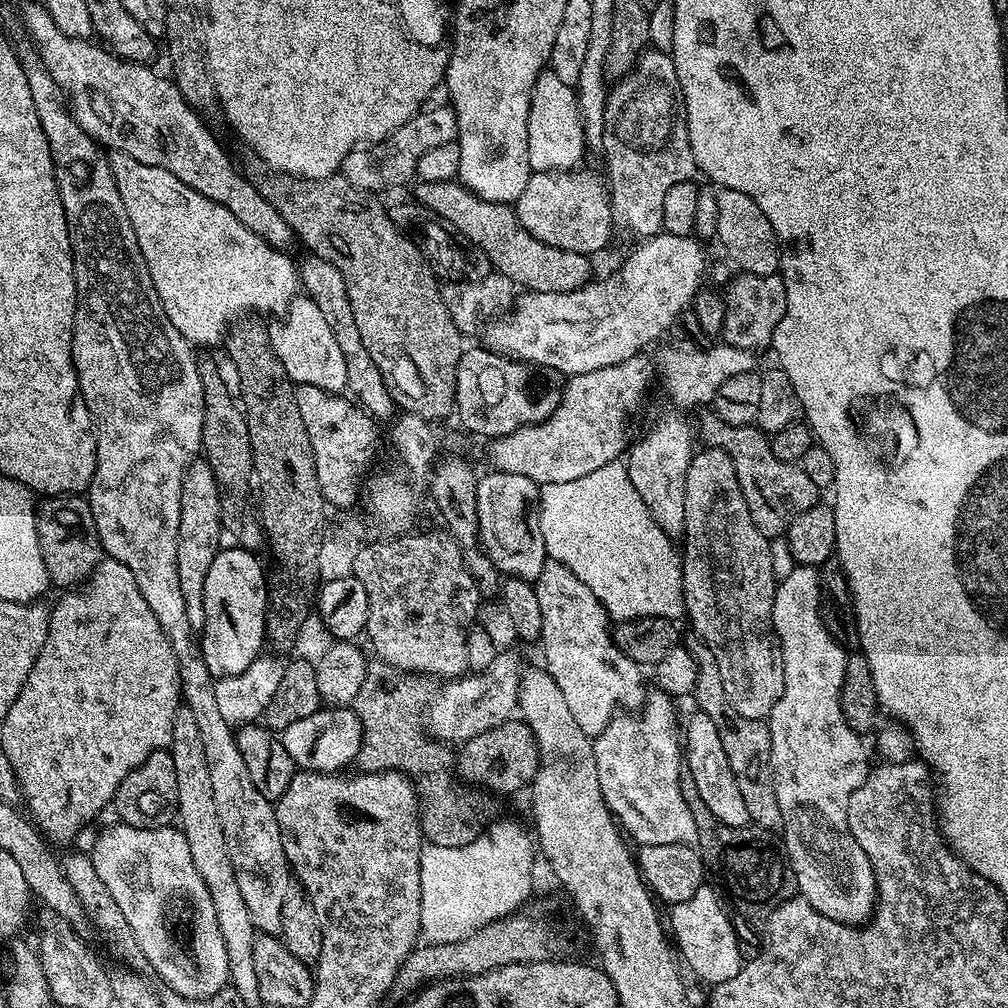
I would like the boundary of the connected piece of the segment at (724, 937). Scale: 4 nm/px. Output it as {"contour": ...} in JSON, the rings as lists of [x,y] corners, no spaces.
{"contour":[[[705,886],[699,888],[694,894],[694,898],[686,898],[686,902],[673,904],[670,908],[670,912],[672,912],[671,939],[674,944],[674,939],[676,939],[675,947],[686,968],[686,963],[688,963],[689,970],[698,979],[705,980],[708,986],[715,986],[734,978],[734,974],[738,974],[742,963],[740,940],[736,937],[736,928],[732,925],[731,918],[728,917],[729,909],[722,896],[721,900],[719,894],[711,886]]]}

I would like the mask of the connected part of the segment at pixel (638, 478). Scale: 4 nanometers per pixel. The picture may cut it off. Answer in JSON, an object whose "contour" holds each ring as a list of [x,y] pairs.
{"contour":[[[672,412],[666,413],[636,445],[633,443],[627,449],[626,467],[630,482],[649,508],[650,516],[665,534],[680,538],[684,535],[686,522],[686,470],[690,470],[694,447],[683,418]]]}

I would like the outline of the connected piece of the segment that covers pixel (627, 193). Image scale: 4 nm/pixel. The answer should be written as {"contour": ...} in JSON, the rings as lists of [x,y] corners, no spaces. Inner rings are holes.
{"contour":[[[645,50],[641,52],[636,65],[618,82],[611,85],[604,111],[604,164],[608,167],[612,214],[617,225],[637,232],[640,238],[655,236],[664,227],[662,202],[666,190],[678,182],[692,180],[698,169],[694,150],[690,150],[688,115],[684,109],[684,95],[678,82],[678,70],[667,52]]]}

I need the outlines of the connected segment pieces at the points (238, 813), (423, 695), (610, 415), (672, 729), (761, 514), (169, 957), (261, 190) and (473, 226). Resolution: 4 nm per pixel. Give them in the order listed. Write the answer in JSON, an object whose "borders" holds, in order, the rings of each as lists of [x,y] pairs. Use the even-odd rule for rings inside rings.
{"borders":[[[[17,39],[14,47],[17,58],[24,66],[26,82],[30,82],[30,98],[34,98],[34,110],[38,110],[42,134],[46,134],[46,142],[50,142],[50,154],[56,164],[56,181],[62,206],[66,210],[66,226],[74,258],[76,313],[72,327],[72,361],[96,434],[96,465],[94,478],[86,489],[86,499],[94,514],[101,549],[134,574],[134,582],[138,582],[138,590],[142,590],[142,598],[146,598],[146,606],[150,606],[154,618],[158,618],[158,626],[162,626],[162,634],[166,634],[174,650],[183,703],[190,714],[194,714],[198,730],[202,733],[206,767],[210,770],[210,783],[214,790],[214,806],[218,809],[218,822],[222,822],[226,850],[230,850],[230,866],[234,866],[234,878],[238,878],[238,891],[242,893],[242,902],[246,902],[246,910],[250,910],[252,925],[257,933],[276,934],[284,927],[282,906],[290,891],[290,869],[286,850],[282,850],[276,810],[273,801],[267,800],[258,786],[254,786],[246,770],[246,762],[242,759],[242,750],[238,750],[236,745],[233,725],[228,724],[218,710],[218,698],[214,698],[216,680],[206,666],[199,643],[194,642],[194,629],[190,626],[190,618],[186,618],[186,602],[178,582],[178,518],[182,506],[182,482],[186,470],[202,448],[204,395],[202,378],[196,365],[198,356],[192,353],[195,352],[193,345],[182,338],[178,330],[174,330],[174,322],[166,318],[166,310],[162,310],[162,302],[142,258],[134,226],[130,226],[126,206],[122,206],[122,194],[118,194],[118,182],[114,182],[109,157],[72,116],[64,93],[40,63],[32,41]]],[[[372,662],[368,673],[358,686],[358,694],[352,699],[351,709],[360,720],[364,741],[358,750],[354,764],[362,772],[403,772],[416,785],[416,797],[420,807],[420,828],[427,843],[434,846],[466,846],[484,835],[489,823],[488,800],[483,791],[465,786],[457,777],[456,756],[447,743],[428,735],[426,709],[434,695],[429,677],[418,672],[403,672],[383,662]]],[[[637,354],[614,366],[606,366],[602,370],[590,370],[590,374],[578,374],[567,381],[564,393],[558,396],[556,408],[539,424],[524,424],[505,436],[495,437],[488,448],[488,460],[498,472],[522,474],[522,478],[530,478],[538,485],[548,483],[571,482],[583,478],[606,466],[612,461],[619,461],[625,455],[628,440],[628,424],[624,419],[631,408],[640,404],[644,391],[648,388],[648,379],[652,372],[648,369],[647,355]]],[[[662,690],[655,691],[645,697],[642,706],[644,711],[637,717],[622,712],[615,713],[611,722],[593,739],[592,753],[598,772],[599,789],[602,790],[603,800],[616,817],[619,827],[629,837],[632,835],[637,845],[666,842],[692,844],[696,838],[696,827],[694,814],[690,814],[690,808],[682,798],[680,776],[684,771],[684,759],[678,720],[676,724],[671,697]]],[[[715,411],[705,412],[708,413],[700,420],[700,436],[705,440],[703,443],[710,448],[720,448],[734,462],[734,474],[738,474],[738,486],[742,486],[742,494],[746,498],[750,518],[754,518],[754,526],[758,526],[758,530],[763,536],[783,537],[787,533],[790,522],[794,522],[794,518],[798,518],[798,514],[810,510],[810,506],[814,506],[821,499],[821,489],[816,488],[814,482],[810,482],[810,478],[806,478],[806,474],[802,474],[799,464],[782,462],[782,458],[774,458],[771,439],[761,432],[759,427],[743,424],[735,428],[722,422],[722,418],[718,418]]],[[[115,822],[109,826],[105,832],[101,831],[97,835],[94,846],[91,850],[94,870],[102,877],[102,882],[106,882],[106,890],[110,890],[110,898],[118,902],[118,910],[122,910],[122,918],[130,926],[132,936],[140,948],[140,956],[148,959],[148,964],[169,984],[171,991],[177,996],[184,996],[187,1000],[205,1000],[214,994],[218,994],[224,988],[229,987],[230,977],[228,975],[228,955],[226,954],[226,942],[222,942],[222,930],[218,930],[218,914],[214,914],[214,898],[210,898],[210,890],[206,890],[206,882],[198,874],[198,869],[194,867],[194,861],[190,858],[190,846],[186,846],[186,838],[179,827],[169,826],[167,828],[135,828],[123,822]]],[[[244,146],[241,149],[238,167],[250,186],[254,186],[254,190],[258,190],[258,194],[262,194],[262,198],[286,218],[293,237],[301,240],[311,255],[338,266],[346,282],[362,346],[366,346],[366,354],[374,358],[374,366],[378,366],[378,374],[382,374],[399,411],[409,416],[421,416],[429,422],[444,420],[448,415],[451,417],[456,403],[458,362],[466,351],[466,336],[458,330],[454,318],[450,318],[440,293],[441,281],[436,281],[435,274],[428,269],[429,261],[419,243],[409,233],[397,228],[388,216],[388,208],[380,205],[375,195],[346,182],[343,175],[303,180],[270,166],[253,148]]],[[[456,180],[417,185],[415,203],[434,210],[434,214],[441,216],[463,239],[465,236],[469,245],[486,253],[493,269],[500,271],[505,281],[521,284],[521,289],[529,292],[573,292],[593,279],[591,259],[534,238],[530,230],[522,226],[513,205],[486,202]]]]}

